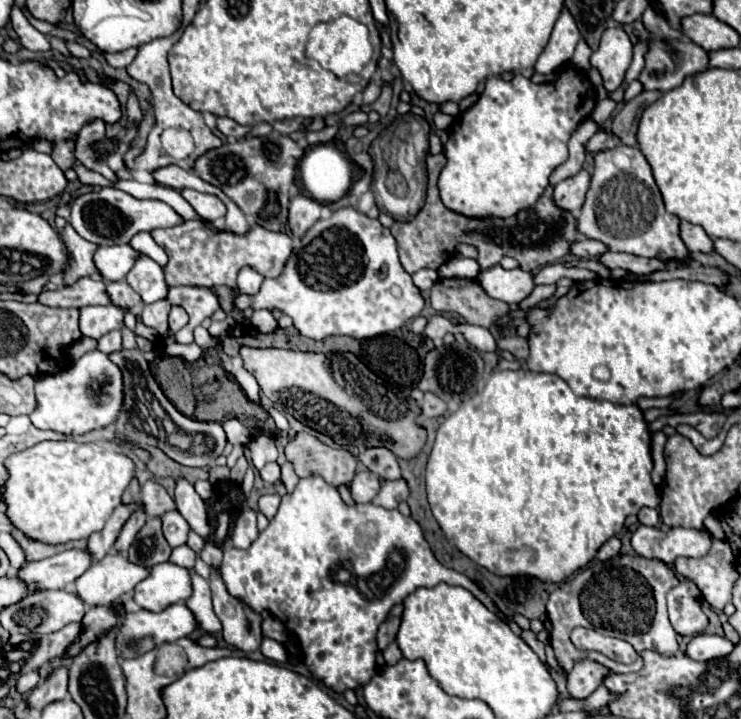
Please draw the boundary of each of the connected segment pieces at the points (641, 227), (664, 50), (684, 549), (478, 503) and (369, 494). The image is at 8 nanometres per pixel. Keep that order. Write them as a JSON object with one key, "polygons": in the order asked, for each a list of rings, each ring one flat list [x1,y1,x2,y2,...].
{"polygons":[[[622,144,596,156,590,190,578,218,578,232,604,242,614,252,628,252,646,258,688,256,688,248,678,236,678,224,680,218,666,212,650,164,638,148]],[[650,36,646,66,640,74,644,90,668,92,684,82,686,76,708,70,708,52,694,42,660,42]],[[638,526,630,538,630,544,638,556,656,558,670,564,680,556,704,556,710,548,710,536,706,530,698,532,694,528,672,528,662,532,660,528]],[[528,368,496,370,490,374,482,392,462,402,460,408,440,424,426,466,426,488,432,514,438,520,442,532,462,554,472,558,476,564,498,576,524,574,536,576,546,582,562,582,576,570,584,568,596,556,598,548,622,530,626,516,636,514,644,506,658,508,660,494,650,480,652,466,652,434,648,422,644,420,644,412,636,404,624,406,612,402,598,402,592,398,578,398,572,394,570,386,556,374,538,374]],[[364,470,364,472,356,472,354,480,350,482,350,492,356,502,372,502,380,486,382,486,380,478,374,476,370,470]]]}

